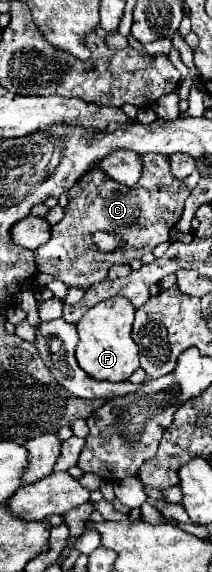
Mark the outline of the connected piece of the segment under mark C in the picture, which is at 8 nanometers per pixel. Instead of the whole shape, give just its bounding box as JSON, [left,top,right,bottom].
[35,153,189,289]

